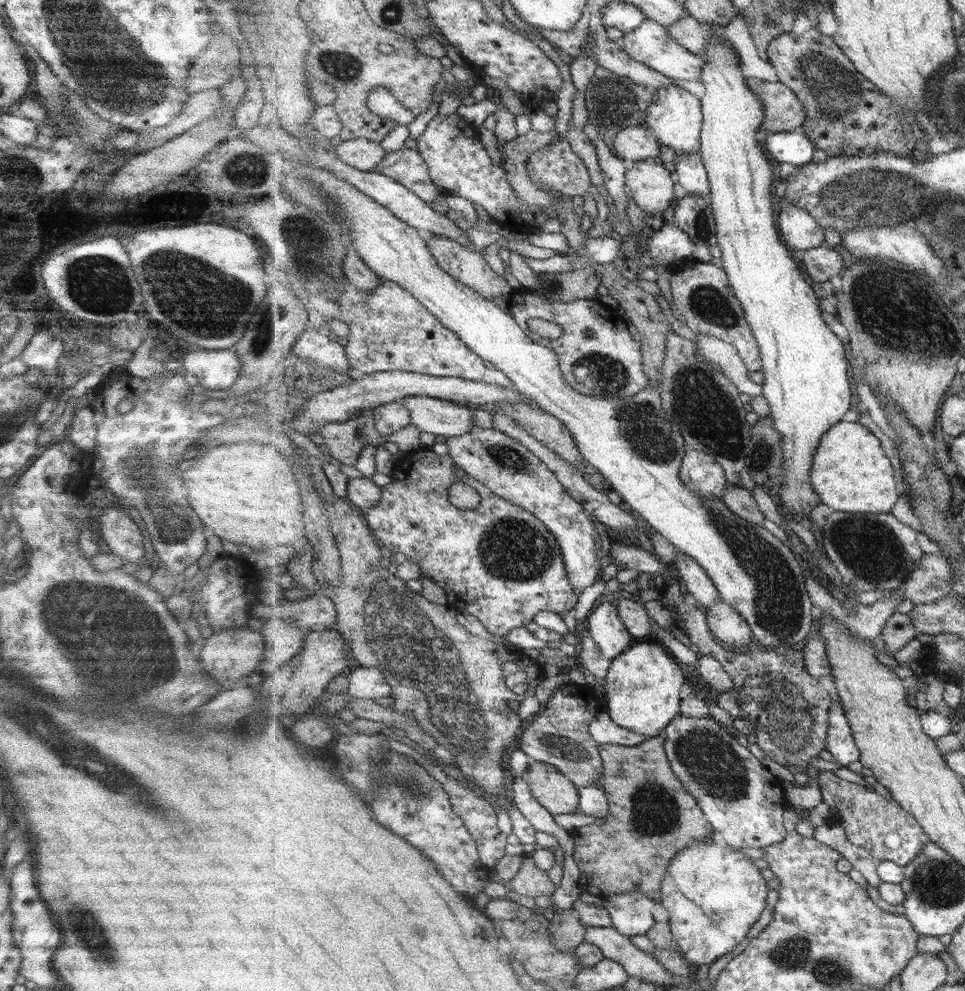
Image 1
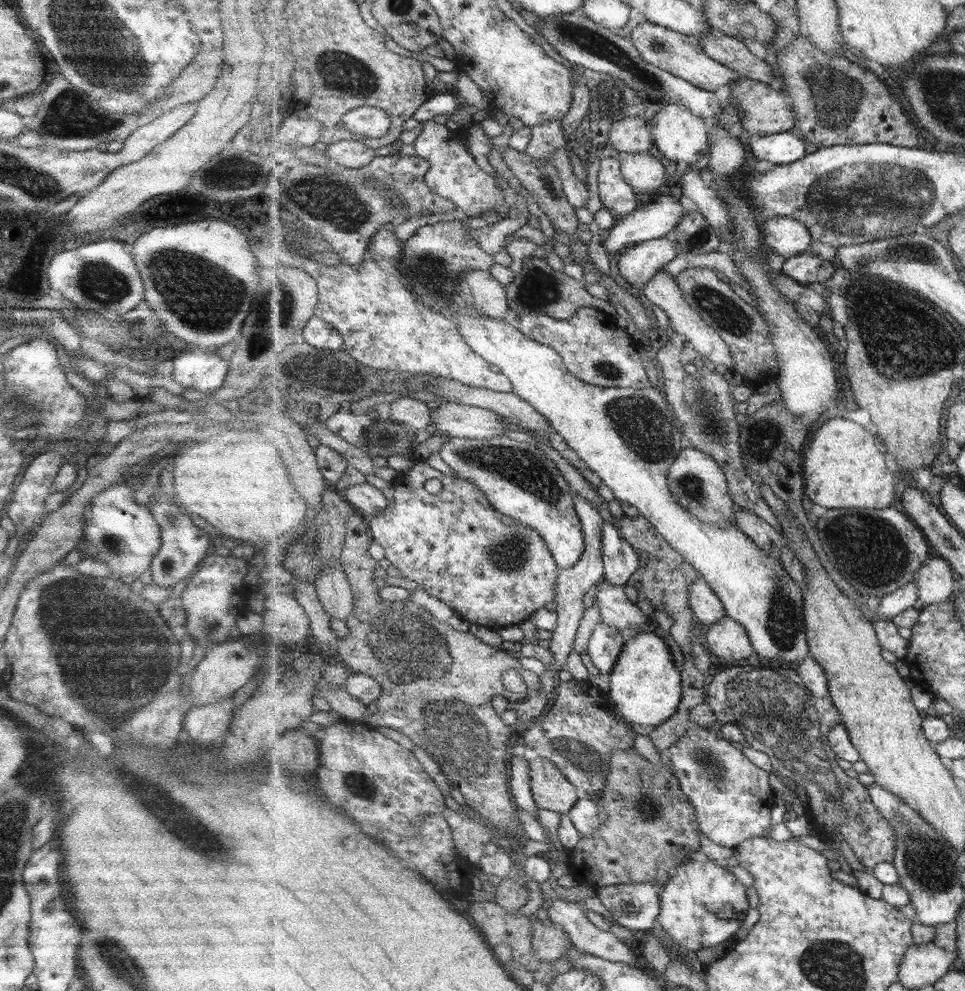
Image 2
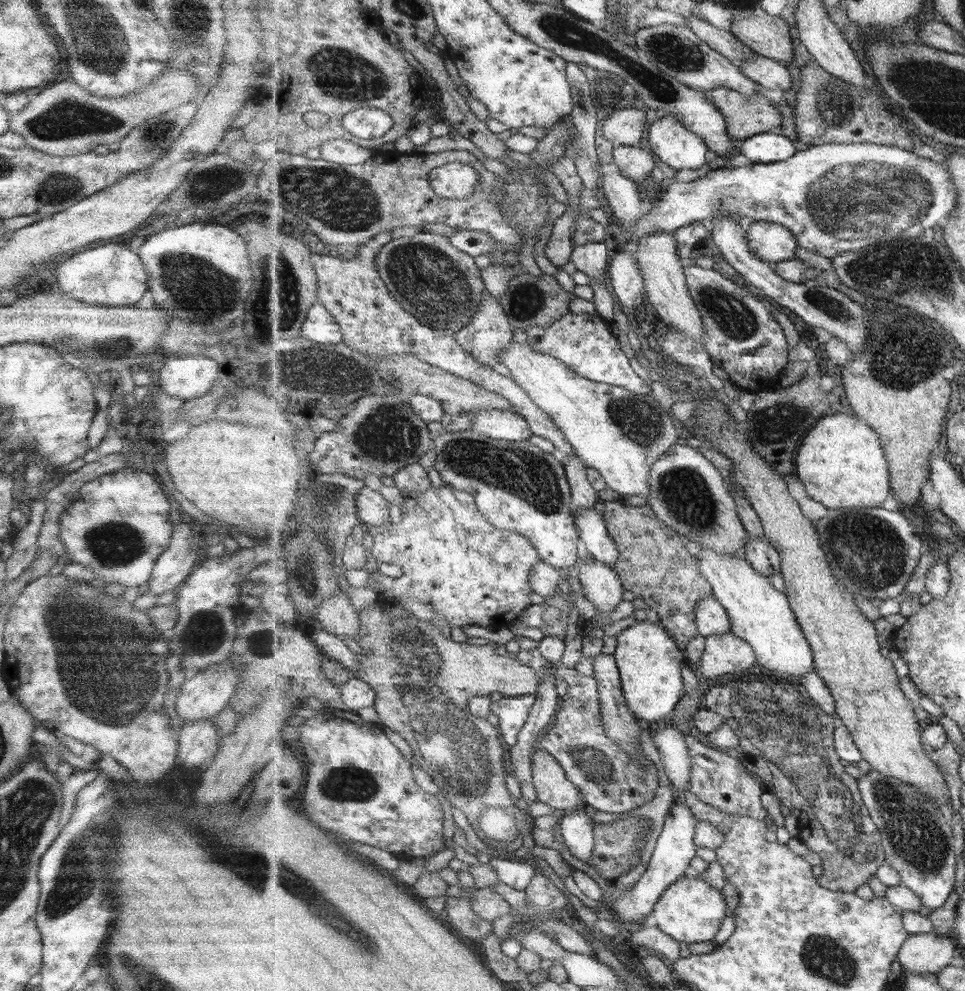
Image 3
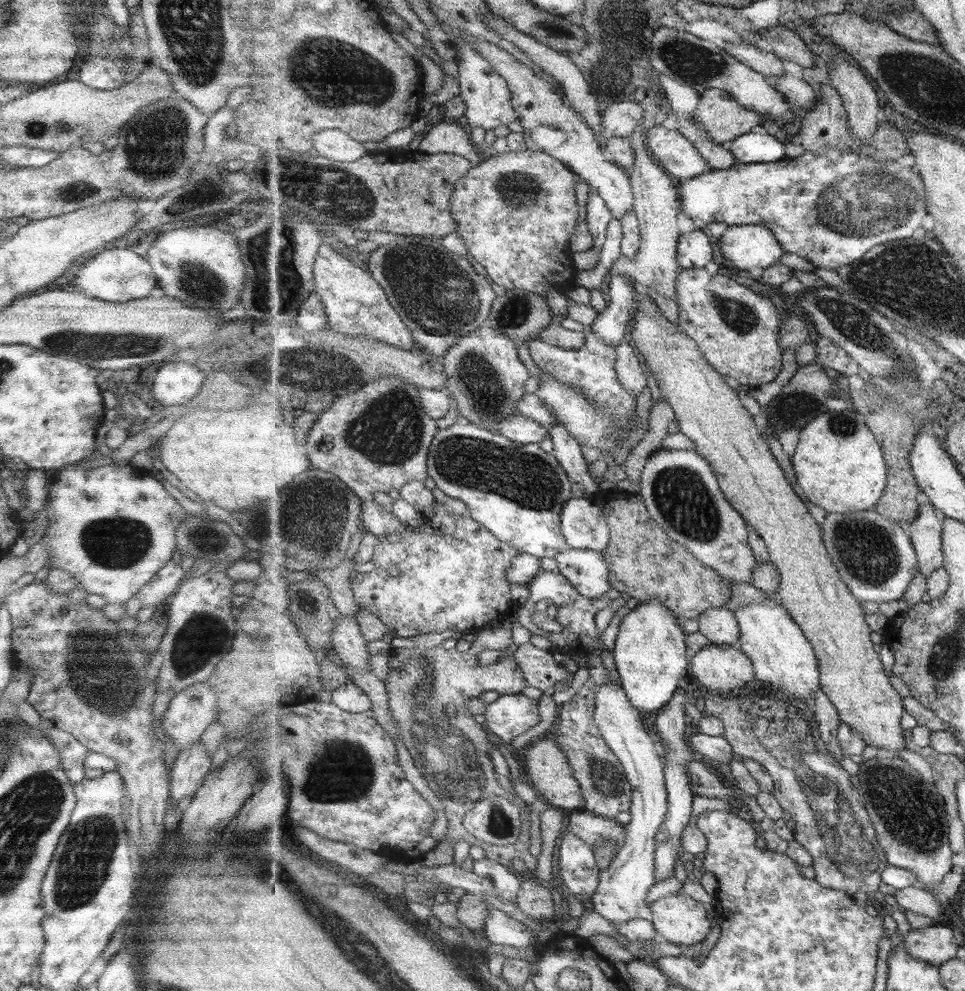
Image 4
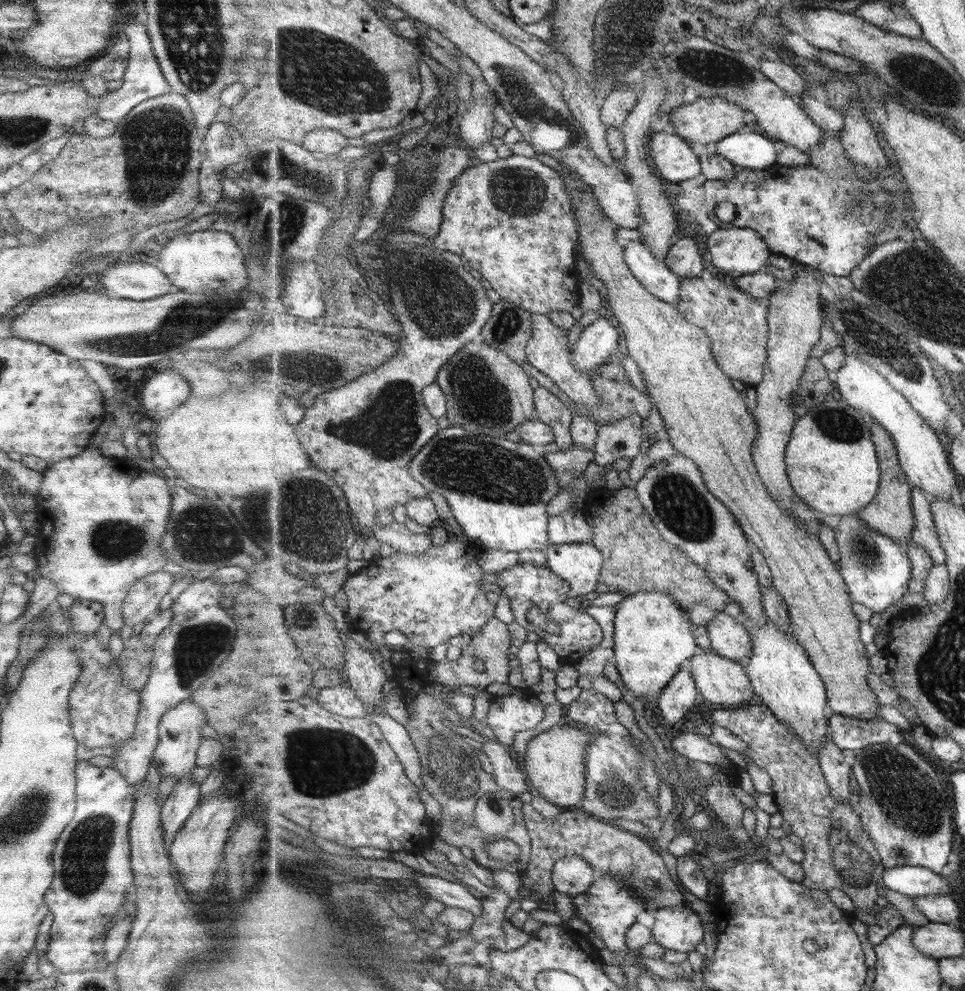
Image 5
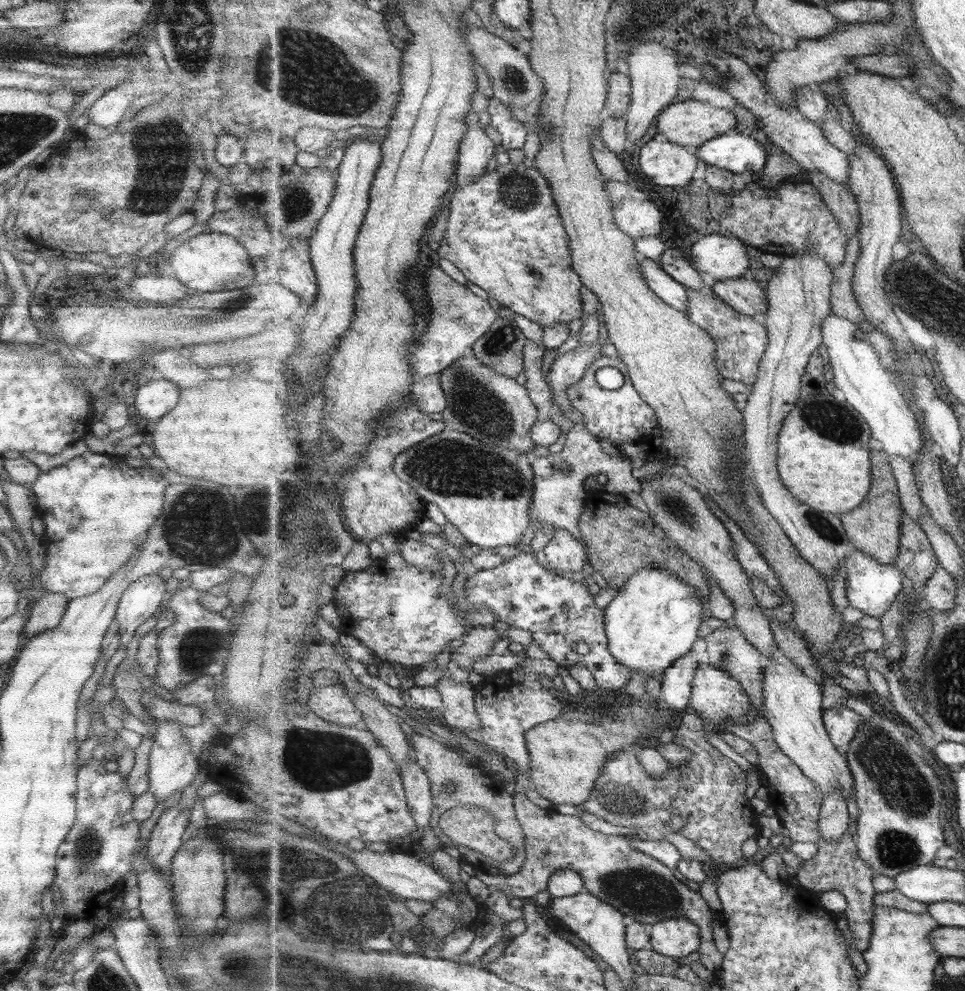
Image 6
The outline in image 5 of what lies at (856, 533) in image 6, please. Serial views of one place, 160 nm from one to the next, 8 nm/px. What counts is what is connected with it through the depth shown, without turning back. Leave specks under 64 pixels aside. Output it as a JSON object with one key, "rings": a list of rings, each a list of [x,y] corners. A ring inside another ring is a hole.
{"rings":[[[870,421],[870,430],[878,449],[878,459],[882,468],[882,482],[872,504],[862,508],[856,515],[873,530],[905,545],[914,534],[916,521],[912,507],[912,484],[908,481],[907,474],[899,462],[897,447],[893,442],[891,433],[887,429],[883,429],[883,426],[876,421]]]}

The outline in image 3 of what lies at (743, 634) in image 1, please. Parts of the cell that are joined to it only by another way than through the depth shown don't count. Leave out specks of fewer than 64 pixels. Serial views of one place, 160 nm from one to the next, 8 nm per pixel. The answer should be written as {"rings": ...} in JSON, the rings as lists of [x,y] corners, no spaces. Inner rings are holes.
{"rings":[[[733,632],[706,638],[706,650],[699,662],[699,672],[707,679],[736,674],[758,664],[755,650]]]}

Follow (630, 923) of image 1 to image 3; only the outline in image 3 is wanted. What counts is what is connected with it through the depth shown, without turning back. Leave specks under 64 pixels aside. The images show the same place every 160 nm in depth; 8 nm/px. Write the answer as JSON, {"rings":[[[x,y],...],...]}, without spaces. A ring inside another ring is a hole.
{"rings":[[[673,799],[673,804],[669,809],[670,816],[667,816],[658,836],[652,856],[648,861],[649,868],[641,875],[641,878],[623,895],[617,899],[607,897],[604,892],[603,902],[611,906],[611,910],[617,912],[623,922],[642,923],[647,916],[652,915],[655,905],[662,899],[664,892],[677,882],[681,877],[690,874],[689,864],[697,856],[697,845],[693,842],[695,836],[695,826],[698,819],[688,804],[683,800]]]}

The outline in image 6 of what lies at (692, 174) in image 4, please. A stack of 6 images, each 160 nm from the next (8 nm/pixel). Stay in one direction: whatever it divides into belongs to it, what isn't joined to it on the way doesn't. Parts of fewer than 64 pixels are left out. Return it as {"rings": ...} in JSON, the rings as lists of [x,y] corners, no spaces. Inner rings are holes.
{"rings":[[[662,137],[647,139],[641,144],[640,170],[659,186],[687,186],[693,180],[699,158],[692,148],[673,144]]]}

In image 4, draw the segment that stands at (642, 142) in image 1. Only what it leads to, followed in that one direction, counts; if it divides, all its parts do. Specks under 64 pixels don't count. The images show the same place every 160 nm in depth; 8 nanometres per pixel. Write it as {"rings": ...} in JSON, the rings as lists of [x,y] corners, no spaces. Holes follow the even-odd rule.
{"rings":[[[626,100],[610,104],[602,114],[602,125],[612,132],[612,136],[631,136],[643,124],[643,106]]]}

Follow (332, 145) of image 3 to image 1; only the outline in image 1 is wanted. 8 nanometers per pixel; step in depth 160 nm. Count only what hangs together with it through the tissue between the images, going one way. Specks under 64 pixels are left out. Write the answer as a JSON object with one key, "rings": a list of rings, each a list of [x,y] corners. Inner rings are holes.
{"rings":[[[367,139],[343,141],[336,150],[340,160],[363,172],[377,172],[377,166],[387,156],[382,143]]]}

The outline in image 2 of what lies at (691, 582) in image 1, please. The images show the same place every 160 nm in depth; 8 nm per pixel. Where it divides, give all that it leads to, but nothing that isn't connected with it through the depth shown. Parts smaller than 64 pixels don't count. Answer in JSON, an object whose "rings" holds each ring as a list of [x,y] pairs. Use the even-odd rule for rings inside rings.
{"rings":[[[703,576],[692,586],[690,607],[696,615],[698,625],[703,629],[711,628],[715,622],[726,618],[723,601]]]}

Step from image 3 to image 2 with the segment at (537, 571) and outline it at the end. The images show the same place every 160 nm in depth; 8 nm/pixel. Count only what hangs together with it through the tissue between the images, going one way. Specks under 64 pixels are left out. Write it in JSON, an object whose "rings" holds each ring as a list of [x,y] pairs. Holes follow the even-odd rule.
{"rings":[[[575,494],[574,497],[575,510],[578,512],[579,518],[582,522],[583,532],[586,539],[586,547],[582,556],[582,559],[573,568],[562,569],[557,577],[555,583],[556,592],[556,611],[558,612],[558,625],[557,629],[552,633],[550,638],[549,651],[555,655],[555,664],[546,666],[548,669],[540,676],[542,690],[547,697],[552,697],[558,688],[558,673],[562,670],[565,671],[569,656],[573,654],[574,644],[577,636],[577,632],[580,628],[580,624],[585,614],[585,604],[583,604],[583,598],[589,590],[595,589],[604,578],[604,554],[602,551],[602,526],[603,518],[597,510],[583,495]],[[519,755],[511,764],[511,788],[517,805],[533,816],[538,814],[539,806],[536,804],[531,786],[531,770],[527,758]]]}

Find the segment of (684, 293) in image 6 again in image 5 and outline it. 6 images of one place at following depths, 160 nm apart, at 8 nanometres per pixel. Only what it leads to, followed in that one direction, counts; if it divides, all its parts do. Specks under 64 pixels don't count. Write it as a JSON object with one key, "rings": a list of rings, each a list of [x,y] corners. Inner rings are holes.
{"rings":[[[641,240],[625,245],[626,263],[649,292],[663,302],[677,306],[681,299],[681,277]]]}

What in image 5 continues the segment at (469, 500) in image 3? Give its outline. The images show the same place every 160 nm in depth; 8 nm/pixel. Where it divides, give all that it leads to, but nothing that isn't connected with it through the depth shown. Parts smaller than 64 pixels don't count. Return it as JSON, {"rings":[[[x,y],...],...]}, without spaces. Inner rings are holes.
{"rings":[[[465,536],[440,547],[433,545],[423,554],[393,551],[366,563],[343,584],[348,598],[345,616],[350,629],[362,633],[376,648],[385,646],[415,660],[420,658],[411,649],[420,643],[432,648],[449,643],[455,636],[479,632],[495,616],[495,603],[487,600],[487,591],[479,585],[484,572],[478,563],[481,549],[478,542]],[[394,630],[404,633],[410,642],[403,646],[387,644],[385,634]]]}

